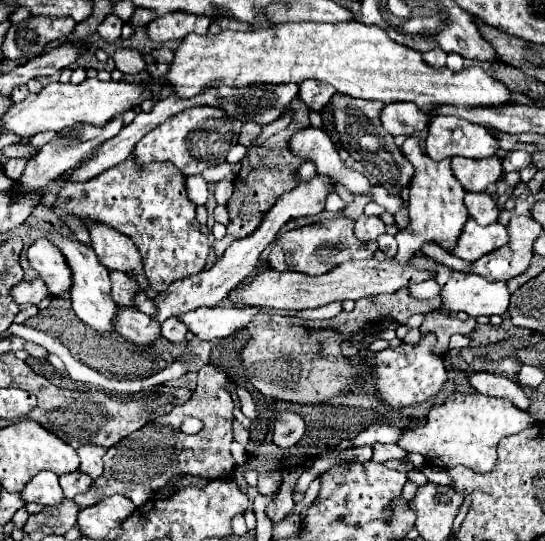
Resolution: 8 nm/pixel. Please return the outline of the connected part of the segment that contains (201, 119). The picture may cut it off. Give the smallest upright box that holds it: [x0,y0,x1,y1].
[132,107,244,175]

